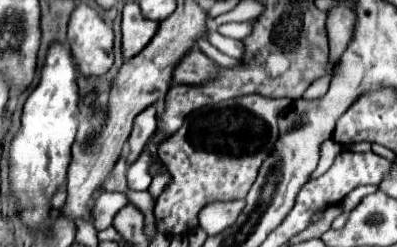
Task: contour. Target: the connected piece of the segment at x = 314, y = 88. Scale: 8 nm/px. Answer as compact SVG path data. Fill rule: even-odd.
M323 75L323 77L315 79L315 81L309 85L309 89L305 91L303 97L315 99L315 97L319 97L319 95L325 95L327 89L329 89L329 81L331 81L331 75Z

